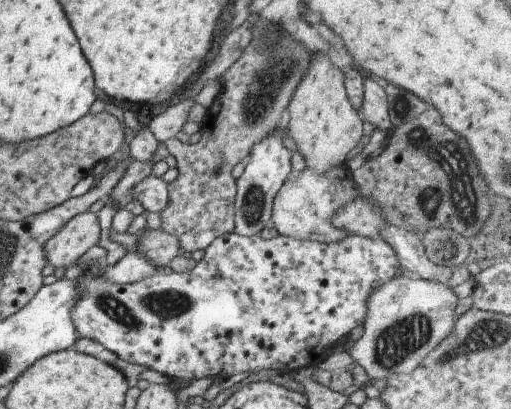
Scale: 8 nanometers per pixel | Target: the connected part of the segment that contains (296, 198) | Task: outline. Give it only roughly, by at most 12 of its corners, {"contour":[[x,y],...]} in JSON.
{"contour":[[303,169],[273,199],[270,225],[300,241],[348,235],[332,215],[356,197],[353,172]]}

